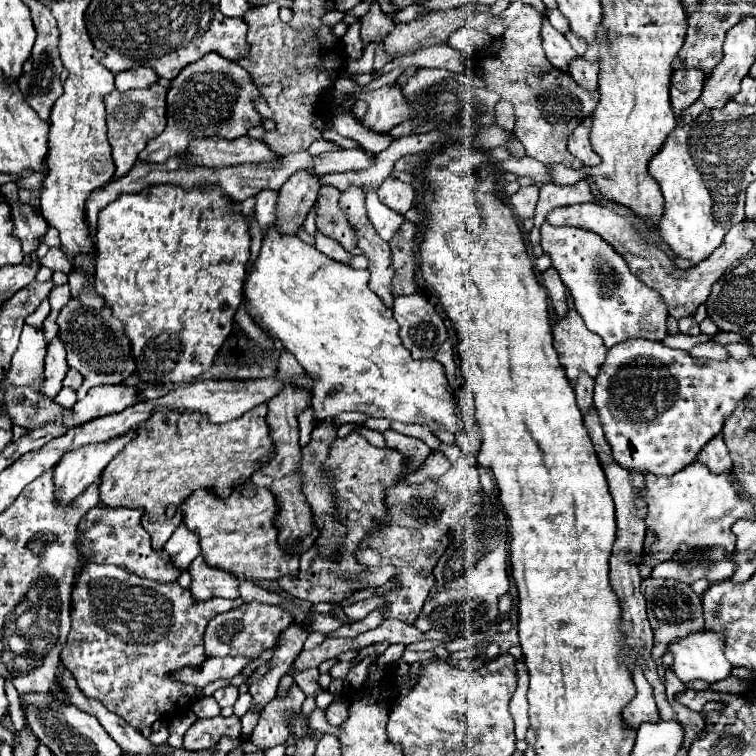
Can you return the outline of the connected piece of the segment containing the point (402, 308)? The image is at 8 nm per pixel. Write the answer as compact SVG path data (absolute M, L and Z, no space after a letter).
M420 294L398 296L394 300L394 320L400 324L402 344L414 358L434 358L448 338L446 326L438 310Z

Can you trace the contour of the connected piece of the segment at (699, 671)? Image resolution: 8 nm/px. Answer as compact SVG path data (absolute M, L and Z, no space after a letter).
M710 630L676 640L668 648L674 656L672 670L684 684L692 680L704 680L708 684L720 682L732 672L732 664L724 656L724 646L726 636Z

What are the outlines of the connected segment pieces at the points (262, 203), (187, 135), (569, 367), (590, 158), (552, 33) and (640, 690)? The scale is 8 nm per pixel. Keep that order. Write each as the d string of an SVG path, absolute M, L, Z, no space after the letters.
M262 190L256 196L256 220L262 228L262 232L274 224L276 220L276 204L278 204L278 192L274 190Z
M218 52L206 54L202 60L188 64L182 72L170 80L170 88L166 94L166 118L168 124L160 136L148 140L146 148L138 154L140 162L166 162L170 156L188 150L192 140L202 140L206 136L222 136L226 140L236 140L236 136L248 134L250 128L262 126L262 114L256 110L254 100L260 98L262 92L250 84L250 76L246 70L218 56Z
M568 296L568 314L554 326L554 348L560 354L560 364L566 372L566 378L574 384L580 372L596 378L602 360L606 358L608 348L602 344L602 338L590 332L574 310L574 302Z
M588 118L570 134L568 150L572 156L582 160L586 166L598 166L600 164L600 156L590 148L590 120Z
M546 18L542 20L542 46L552 66L560 70L568 70L568 62L576 56L570 42L560 32L556 32Z
M632 668L632 678L636 684L636 696L630 700L630 704L626 704L622 716L624 720L632 726L638 728L642 722L658 722L660 712L654 700L654 692L650 682L644 678L642 668Z

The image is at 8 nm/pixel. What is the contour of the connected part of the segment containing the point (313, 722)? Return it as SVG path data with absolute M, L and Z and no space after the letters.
M316 707L316 710L314 710L310 715L310 720L308 723L309 727L312 729L316 729L325 733L331 733L335 736L338 736L342 731L340 727L330 725L324 716L324 712L318 707Z

